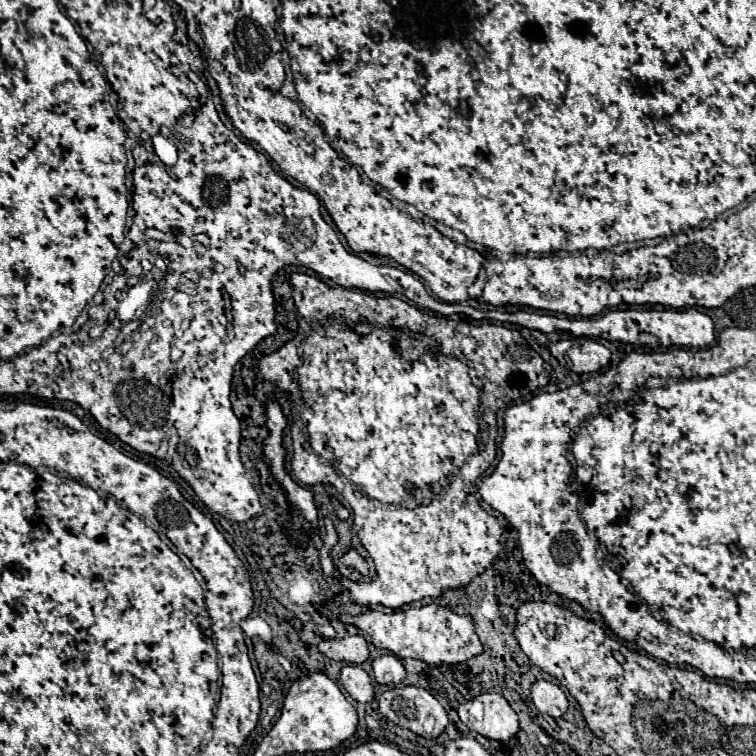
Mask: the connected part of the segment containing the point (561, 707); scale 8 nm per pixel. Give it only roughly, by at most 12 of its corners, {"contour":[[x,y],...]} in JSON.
{"contour":[[547,680],[531,686],[533,704],[555,720],[569,710],[563,690]]}

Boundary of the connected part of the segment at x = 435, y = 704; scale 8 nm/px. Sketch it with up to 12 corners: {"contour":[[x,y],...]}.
{"contour":[[417,686],[379,696],[379,712],[427,740],[449,716]]}

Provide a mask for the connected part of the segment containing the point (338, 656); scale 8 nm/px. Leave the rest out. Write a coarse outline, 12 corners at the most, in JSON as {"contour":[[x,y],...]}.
{"contour":[[363,636],[323,640],[319,652],[331,660],[363,664]]}

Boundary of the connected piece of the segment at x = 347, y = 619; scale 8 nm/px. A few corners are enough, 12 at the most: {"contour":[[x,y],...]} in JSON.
{"contour":[[449,606],[339,616],[375,648],[427,664],[483,652],[475,622]]}

